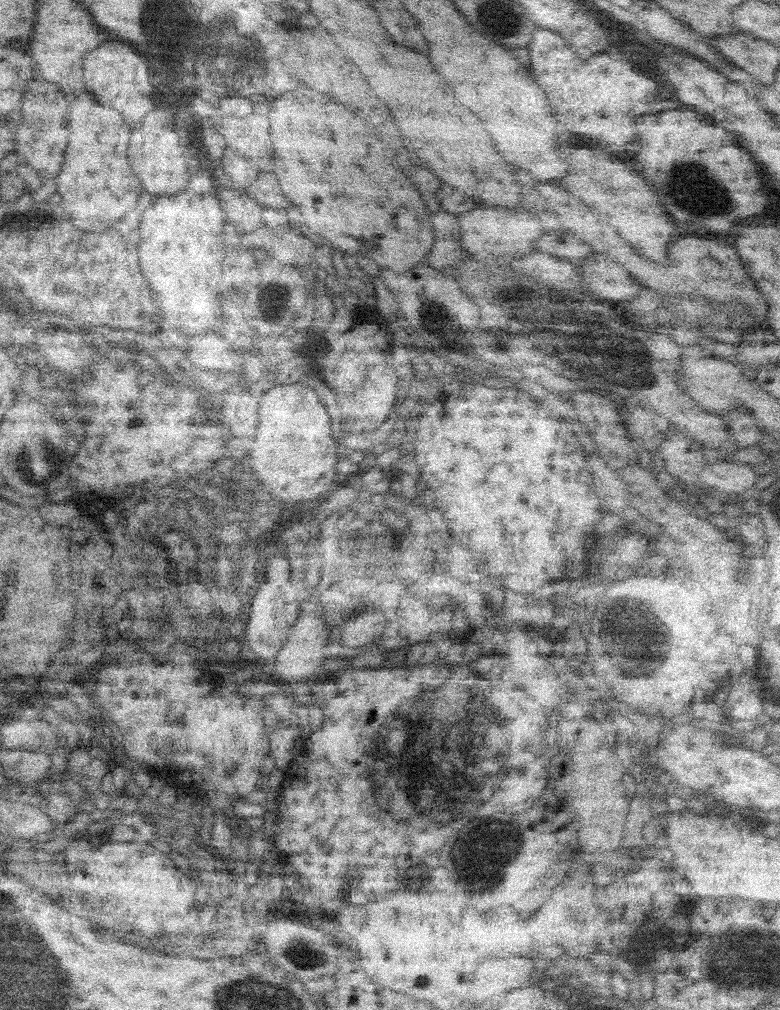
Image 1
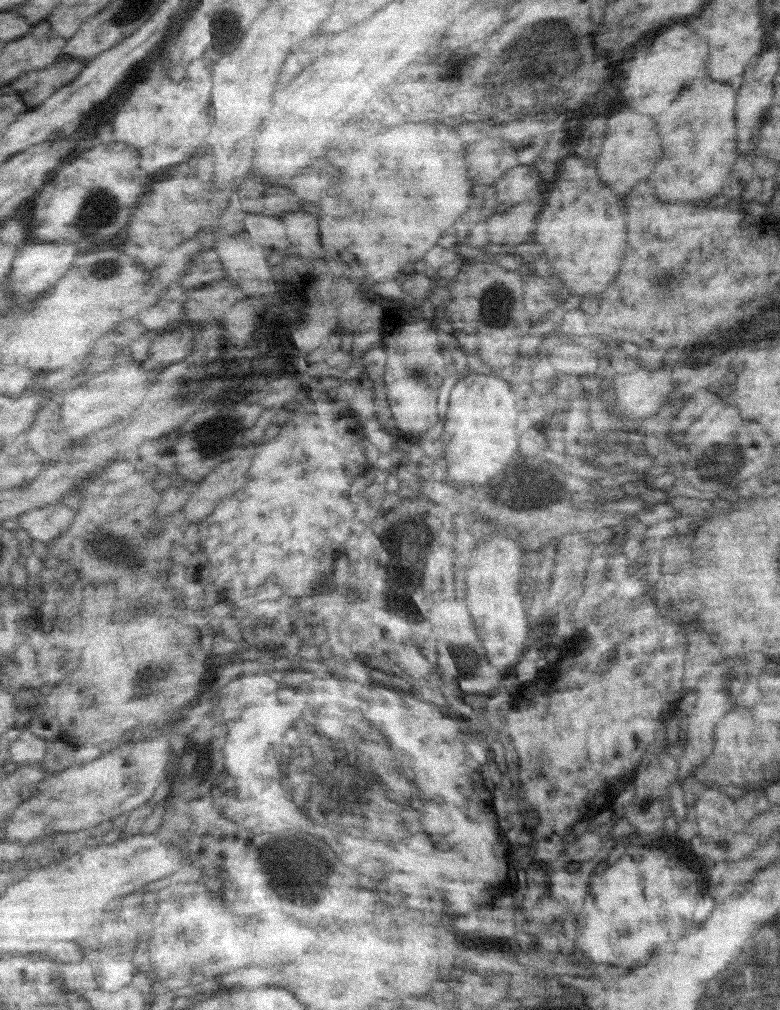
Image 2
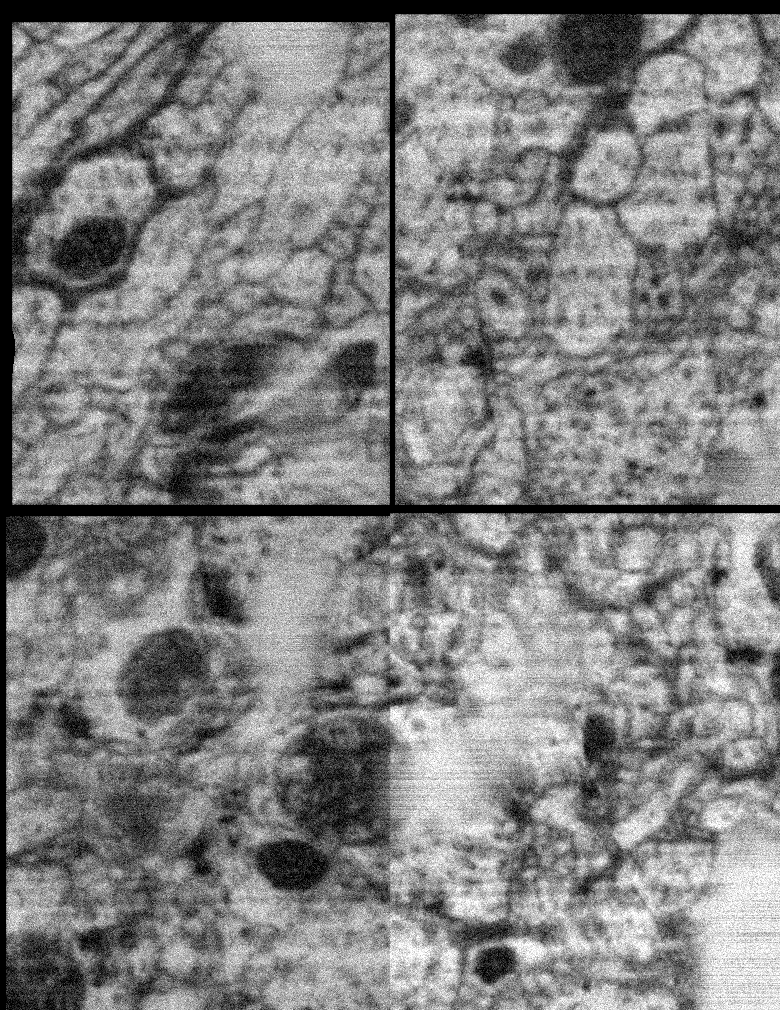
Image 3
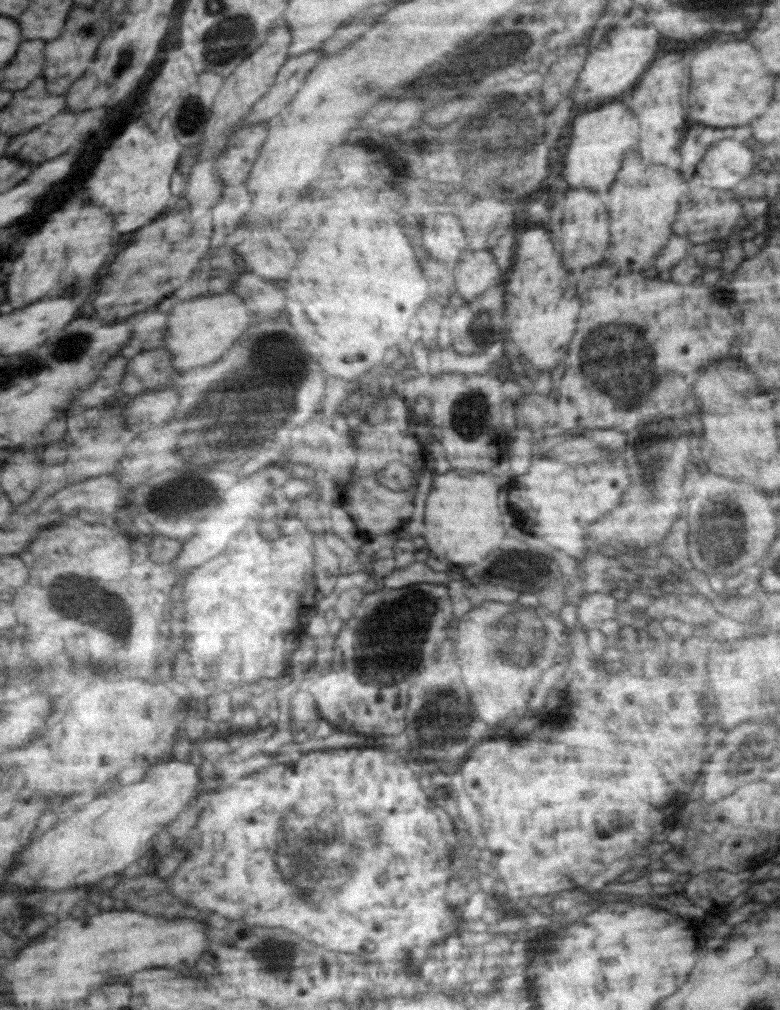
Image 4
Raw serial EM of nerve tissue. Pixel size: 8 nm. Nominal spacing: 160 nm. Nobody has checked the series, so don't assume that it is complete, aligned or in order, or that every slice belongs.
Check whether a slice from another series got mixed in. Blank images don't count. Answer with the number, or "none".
none

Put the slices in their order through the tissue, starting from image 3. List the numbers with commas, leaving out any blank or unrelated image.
3, 1, 2, 4

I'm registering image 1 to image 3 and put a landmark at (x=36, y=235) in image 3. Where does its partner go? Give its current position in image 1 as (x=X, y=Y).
(x=771, y=193)

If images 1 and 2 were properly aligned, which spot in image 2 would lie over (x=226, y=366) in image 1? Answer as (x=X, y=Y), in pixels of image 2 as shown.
(x=537, y=366)

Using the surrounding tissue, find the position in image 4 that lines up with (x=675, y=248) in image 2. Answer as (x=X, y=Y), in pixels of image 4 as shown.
(x=626, y=324)

